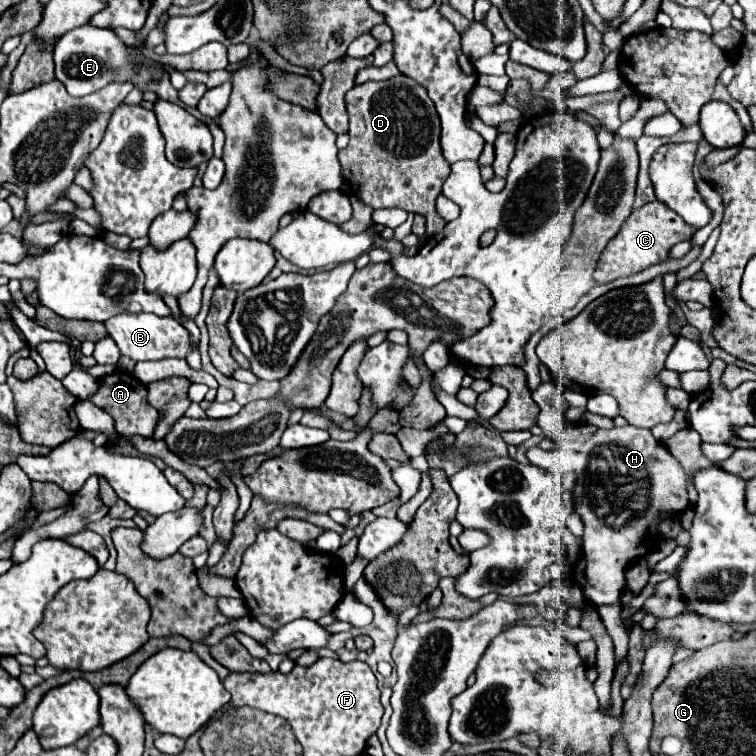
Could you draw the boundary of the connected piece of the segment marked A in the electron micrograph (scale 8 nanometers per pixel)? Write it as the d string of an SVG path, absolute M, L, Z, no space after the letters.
M114 371L110 375L104 375L98 379L98 391L90 397L90 401L98 407L102 407L112 419L114 427L120 435L142 435L142 437L152 437L154 427L158 421L158 411L146 403L146 385L140 383L132 373L128 371Z

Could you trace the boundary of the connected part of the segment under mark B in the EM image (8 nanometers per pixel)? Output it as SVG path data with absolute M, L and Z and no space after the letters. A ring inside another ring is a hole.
M138 313L138 315L114 315L104 323L108 335L116 341L120 353L124 357L130 357L134 361L158 361L168 357L184 359L190 351L196 347L192 345L192 335L186 327L182 327L172 315L150 315L150 313Z

